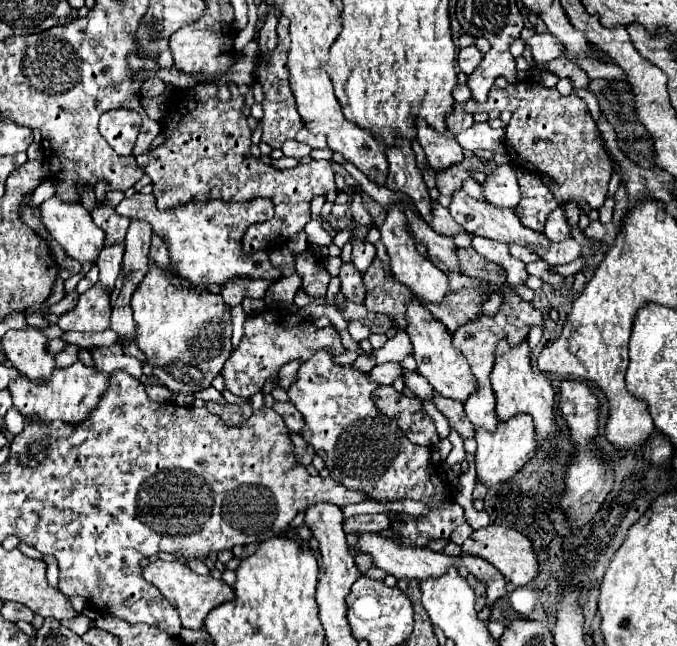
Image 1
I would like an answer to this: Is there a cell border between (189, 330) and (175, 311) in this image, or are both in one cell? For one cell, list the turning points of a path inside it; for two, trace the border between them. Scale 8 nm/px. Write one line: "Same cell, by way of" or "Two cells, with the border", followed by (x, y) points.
Same cell, by way of (178, 323)

